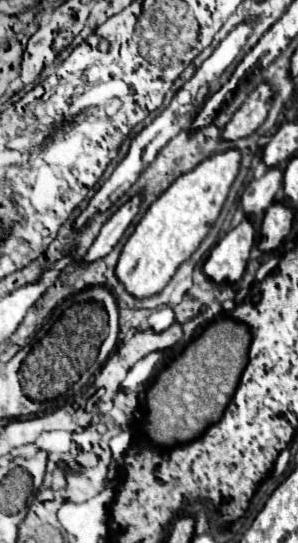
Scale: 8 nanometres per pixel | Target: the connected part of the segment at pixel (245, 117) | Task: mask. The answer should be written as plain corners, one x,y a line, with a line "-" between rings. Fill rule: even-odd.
267,81
259,83
259,87
249,93
245,103
231,117
231,121
225,125
223,137
229,141
235,141
239,137
251,135
265,121
271,101
273,101
273,95
275,95
275,91

